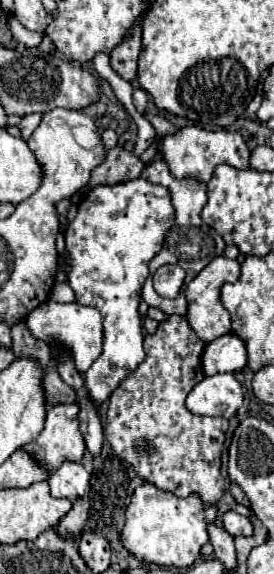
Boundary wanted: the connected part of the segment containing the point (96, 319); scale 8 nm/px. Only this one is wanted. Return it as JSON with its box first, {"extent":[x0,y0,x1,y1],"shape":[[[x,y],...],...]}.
{"extent":[27,301,103,373],"shape":[[[47,301],[45,305],[39,305],[33,313],[29,313],[27,317],[27,327],[31,329],[31,333],[45,341],[57,341],[61,345],[65,345],[73,357],[75,357],[75,365],[79,373],[85,373],[95,359],[101,355],[101,345],[103,345],[103,317],[97,309],[93,307],[85,307],[79,303],[55,303],[55,301]]]}

